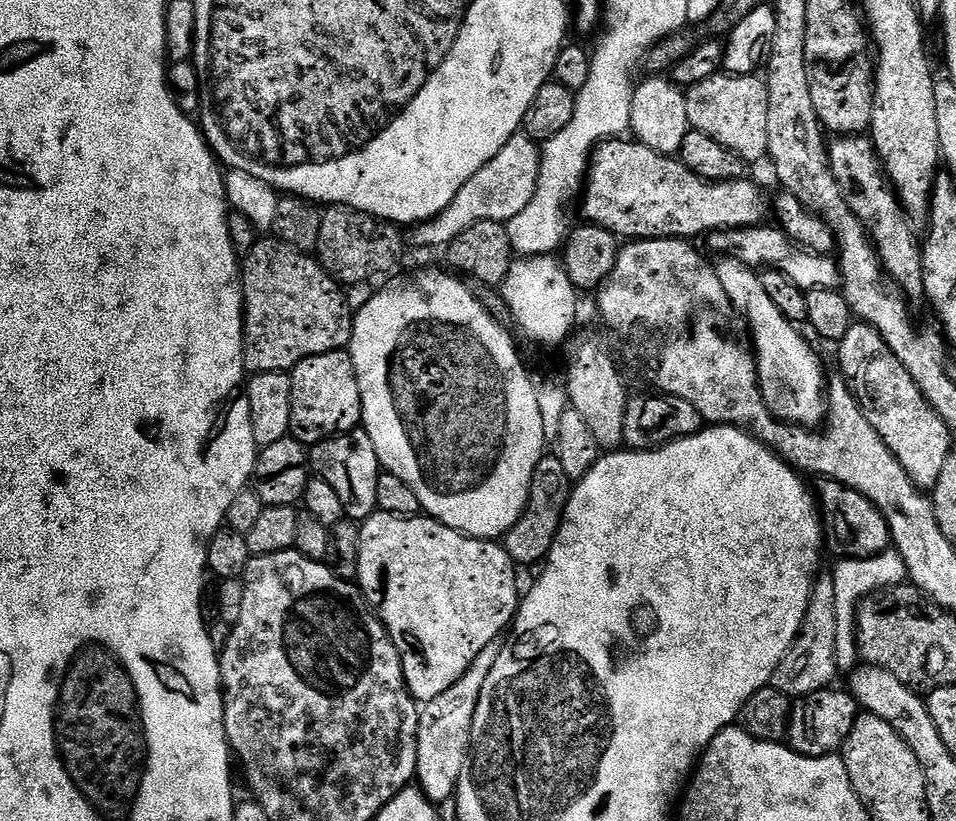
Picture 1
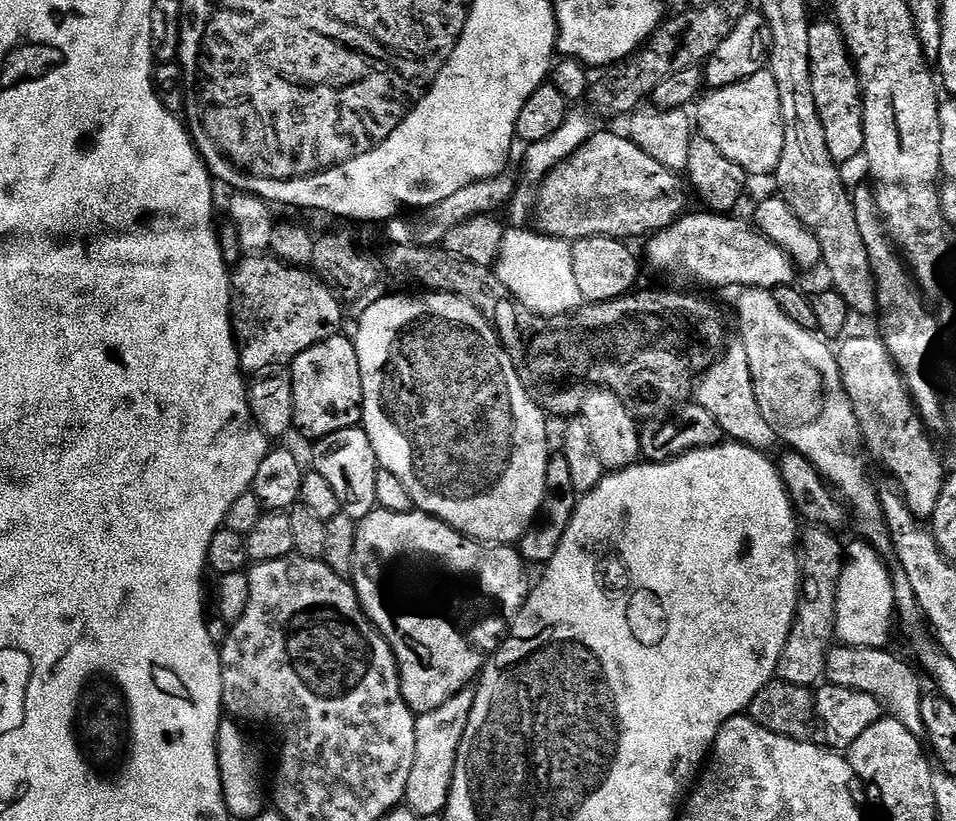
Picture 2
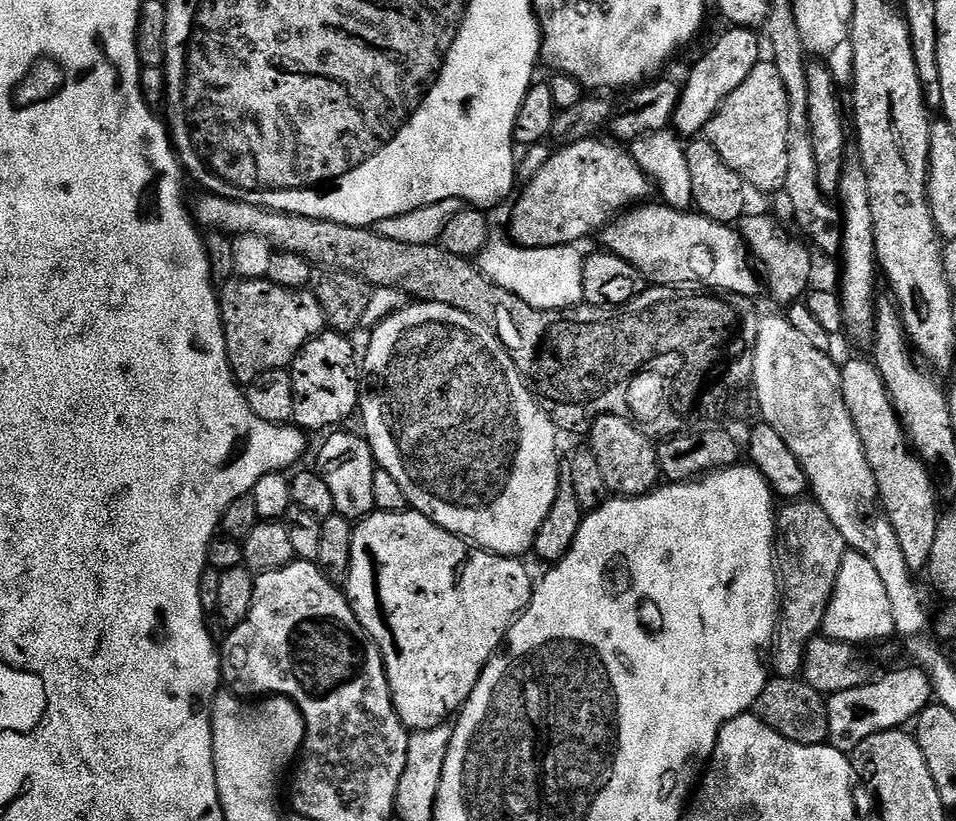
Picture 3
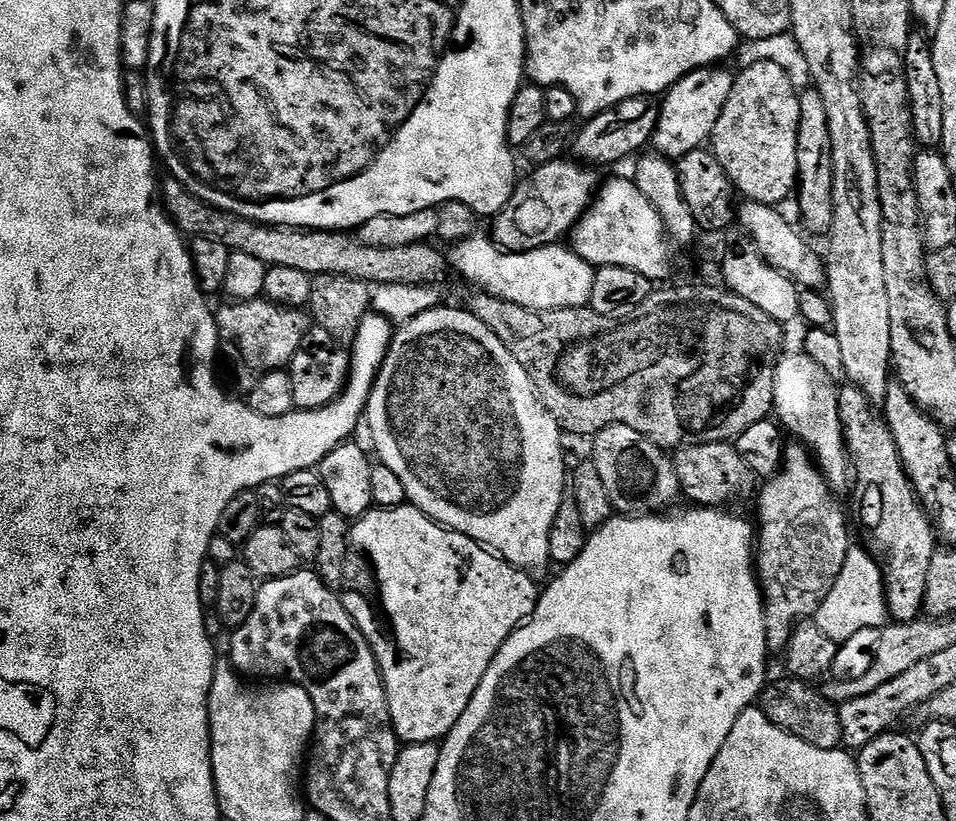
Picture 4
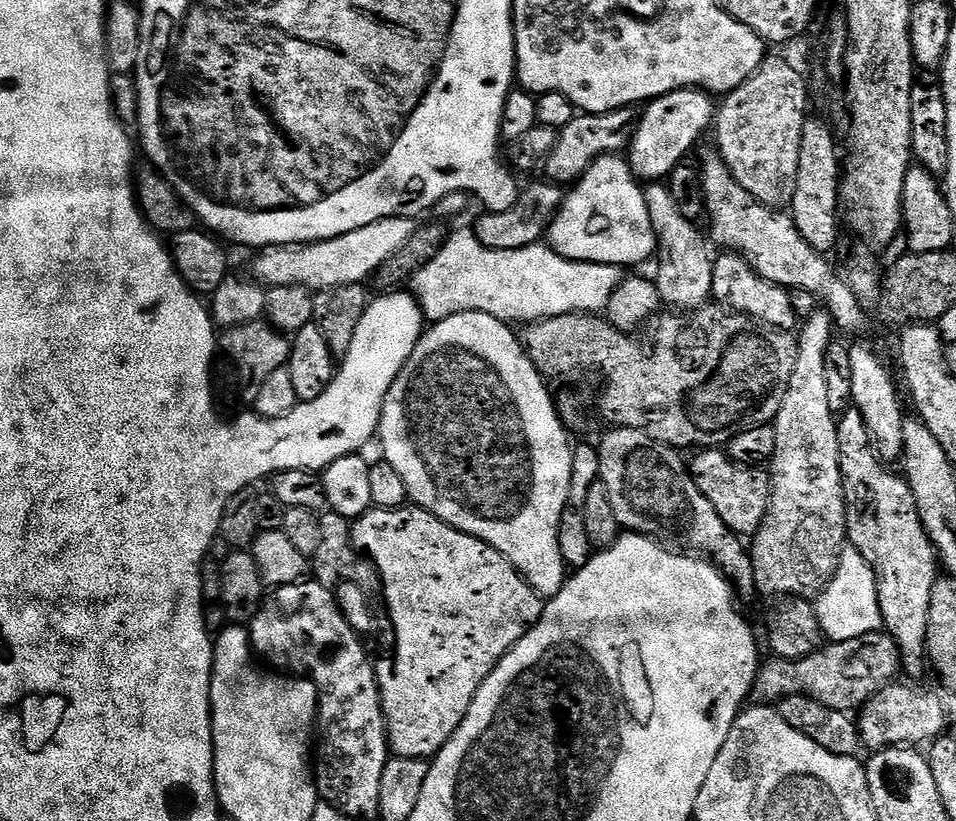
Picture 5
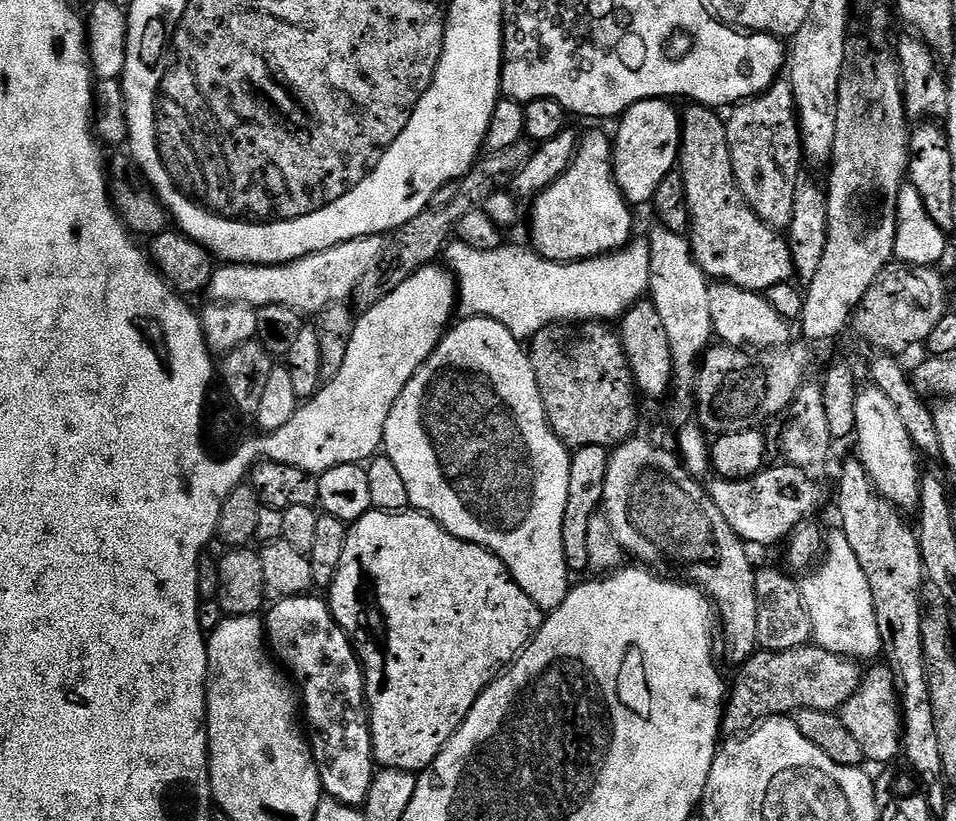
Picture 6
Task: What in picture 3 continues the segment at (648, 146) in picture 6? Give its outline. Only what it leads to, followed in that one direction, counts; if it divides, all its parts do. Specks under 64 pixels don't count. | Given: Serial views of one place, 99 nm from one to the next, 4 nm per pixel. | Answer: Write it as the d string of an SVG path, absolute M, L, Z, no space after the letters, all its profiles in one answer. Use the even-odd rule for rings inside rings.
M735 26L727 29L716 40L716 48L712 48L692 68L688 81L683 81L680 89L680 101L676 107L676 113L672 115L672 124L675 131L684 138L696 138L707 129L710 118L720 109L720 104L726 102L726 98L746 78L750 78L750 70L761 63L760 40L757 33L750 28L737 28Z

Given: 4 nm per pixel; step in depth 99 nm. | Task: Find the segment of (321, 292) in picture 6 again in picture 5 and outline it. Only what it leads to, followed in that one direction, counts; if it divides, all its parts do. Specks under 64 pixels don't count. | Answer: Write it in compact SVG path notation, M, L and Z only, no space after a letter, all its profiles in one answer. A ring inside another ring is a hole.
M395 216L394 218L382 218L378 222L370 222L370 226L362 226L358 230L350 230L345 236L335 236L329 240L317 240L315 244L285 244L275 248L265 248L252 260L251 279L265 289L270 288L307 288L315 294L322 290L330 290L338 286L350 286L351 284L364 284L386 261L410 238L418 227L417 221L410 216Z

